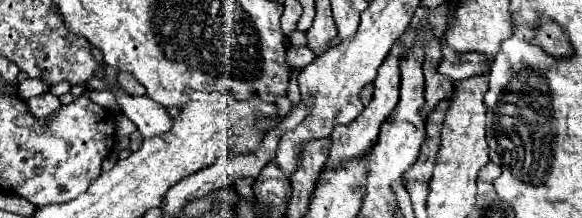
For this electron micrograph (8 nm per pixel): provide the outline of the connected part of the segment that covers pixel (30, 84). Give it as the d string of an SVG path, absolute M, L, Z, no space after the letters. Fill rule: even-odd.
M26 78L20 86L18 86L18 94L24 98L24 100L28 100L28 98L32 98L32 96L40 96L40 94L44 94L44 92L48 92L50 88L48 88L48 84L46 82L40 82L40 80L36 80L36 78Z

